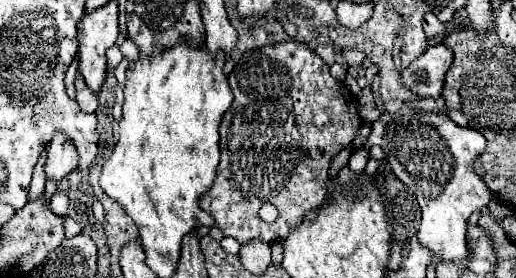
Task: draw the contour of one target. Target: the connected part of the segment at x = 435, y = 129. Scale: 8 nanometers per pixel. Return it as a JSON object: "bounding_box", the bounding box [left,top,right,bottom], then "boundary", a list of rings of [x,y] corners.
{"bounding_box":[366,107,492,261],"boundary":[[[400,107],[394,113],[382,113],[378,121],[372,123],[372,131],[366,139],[370,145],[380,145],[388,157],[394,175],[416,195],[422,211],[422,221],[418,229],[418,239],[444,261],[462,261],[466,257],[466,221],[474,211],[486,207],[492,199],[490,189],[484,179],[474,171],[474,163],[486,149],[486,139],[480,131],[470,127],[460,127],[446,115],[436,115],[428,111],[412,111],[410,107]]]}

